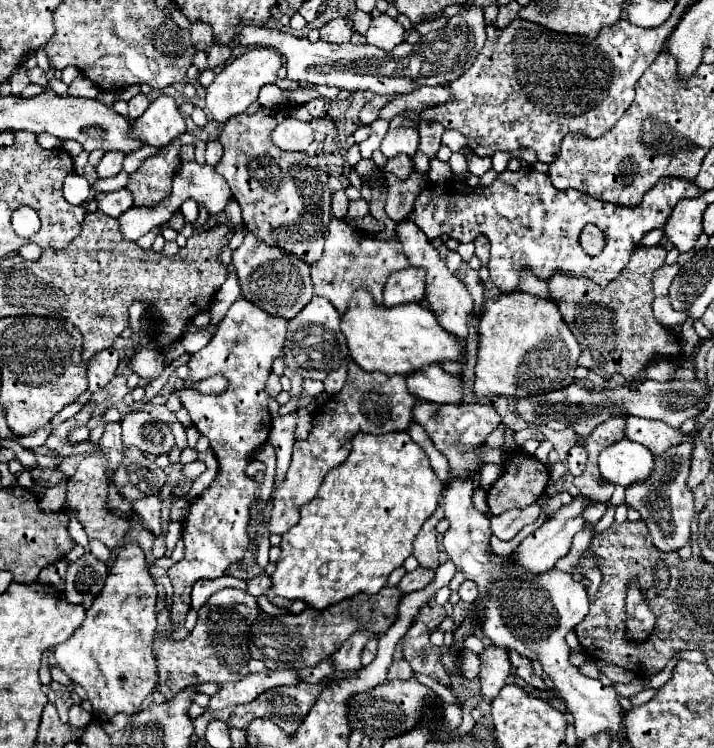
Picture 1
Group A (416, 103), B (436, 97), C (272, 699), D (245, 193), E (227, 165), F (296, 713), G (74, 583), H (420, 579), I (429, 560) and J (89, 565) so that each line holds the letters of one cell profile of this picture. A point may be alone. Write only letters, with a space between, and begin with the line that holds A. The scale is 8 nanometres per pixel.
A B
C F
D E
G J
H
I

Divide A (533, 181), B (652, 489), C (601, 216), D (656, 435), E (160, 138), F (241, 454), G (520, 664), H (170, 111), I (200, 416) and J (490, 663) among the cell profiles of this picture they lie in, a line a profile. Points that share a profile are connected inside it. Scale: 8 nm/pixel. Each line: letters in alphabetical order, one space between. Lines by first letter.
A C
B
D
E H
F I
G
J

